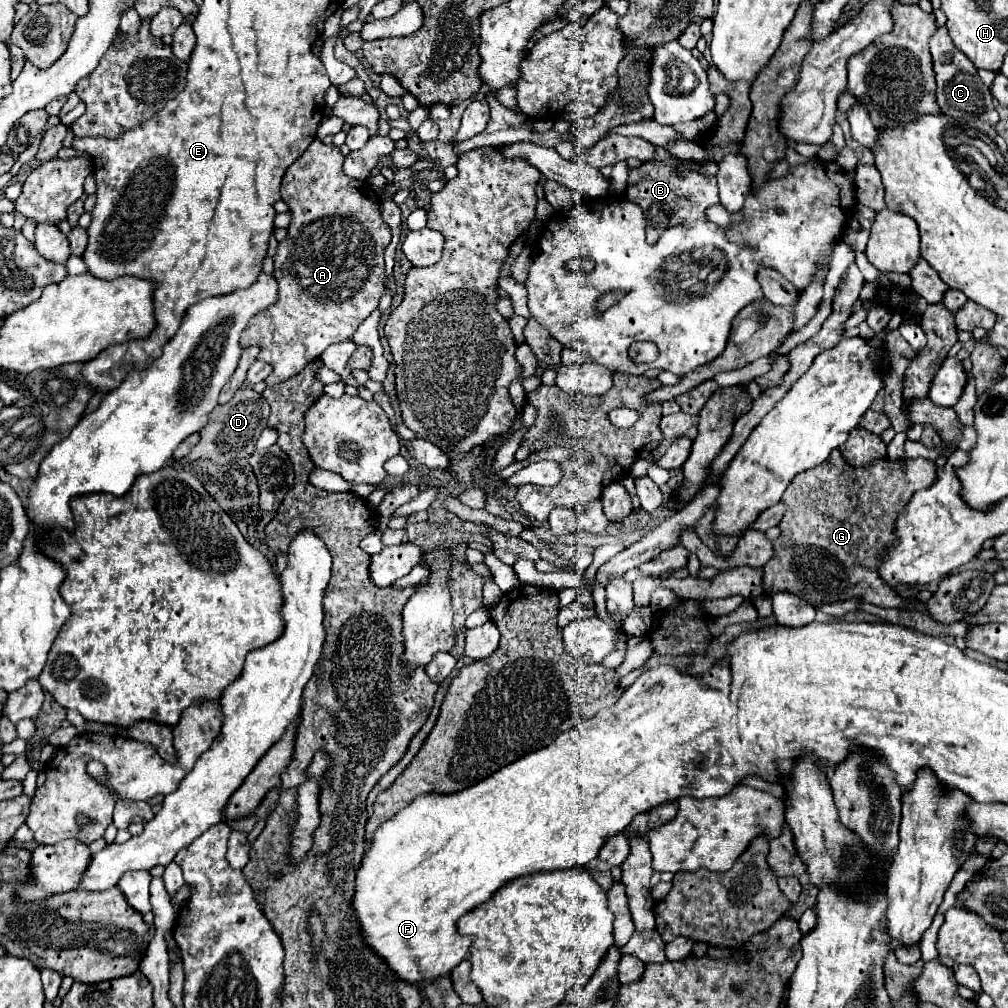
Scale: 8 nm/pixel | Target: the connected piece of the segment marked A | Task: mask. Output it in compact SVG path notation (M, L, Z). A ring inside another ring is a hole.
M315 138L283 176L281 200L289 206L291 224L273 258L279 298L269 308L257 312L239 338L241 348L259 346L261 352L257 358L273 366L273 372L265 378L267 386L275 386L299 374L311 360L319 358L327 346L349 340L357 326L379 306L379 298L385 290L383 250L391 242L391 228L381 220L379 198L371 184L349 178L343 172L343 160L345 156L335 144L323 144Z

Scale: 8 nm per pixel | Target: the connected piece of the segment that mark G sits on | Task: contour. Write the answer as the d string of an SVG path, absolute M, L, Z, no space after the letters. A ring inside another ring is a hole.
M833 450L829 462L811 468L809 472L801 472L801 476L795 476L793 484L789 484L789 488L785 490L783 502L787 504L787 512L779 524L781 536L773 542L775 554L765 564L765 578L763 578L765 594L773 596L775 592L789 590L815 608L825 602L863 598L881 608L917 608L921 612L927 612L925 604L909 604L907 600L899 598L893 588L885 586L885 582L877 574L877 562L881 560L885 548L889 548L895 540L893 536L895 516L899 516L901 508L905 508L905 504L917 490L929 488L933 480L935 480L935 462L925 458L917 460L883 458L861 468L847 464L841 452ZM859 584L865 584L867 590L871 590L871 596L859 596L857 592Z

